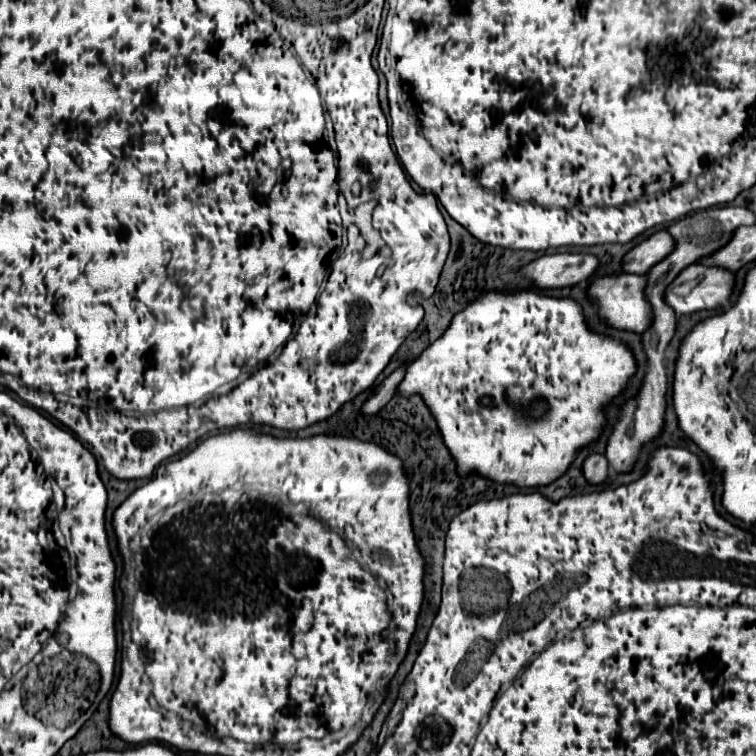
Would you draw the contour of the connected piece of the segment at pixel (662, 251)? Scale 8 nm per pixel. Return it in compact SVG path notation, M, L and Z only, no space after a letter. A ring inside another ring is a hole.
M667 230L655 232L649 238L635 244L621 260L621 266L629 274L645 274L651 266L663 260L673 250L673 238Z

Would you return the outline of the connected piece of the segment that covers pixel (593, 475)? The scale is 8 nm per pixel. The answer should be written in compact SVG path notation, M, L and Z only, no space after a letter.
M589 454L583 462L583 474L591 484L601 484L609 478L609 466L603 454Z

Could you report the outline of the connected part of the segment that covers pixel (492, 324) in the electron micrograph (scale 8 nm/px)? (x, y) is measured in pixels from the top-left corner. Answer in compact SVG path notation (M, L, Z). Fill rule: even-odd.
M523 290L523 292L513 292L513 294L499 294L499 292L489 292L489 294L483 294L481 298L477 298L473 304L469 304L463 312L455 314L453 316L453 322L451 326L445 330L445 334L433 342L415 362L411 362L405 370L405 378L401 380L401 384L397 386L397 394L403 394L403 396L411 396L411 394L421 394L425 404L431 408L437 424L439 424L439 430L443 434L443 440L445 440L445 446L451 450L453 458L457 460L457 470L461 476L467 476L469 472L479 472L481 476L493 480L493 482L507 482L507 484L517 484L517 486L545 486L553 480L557 480L565 470L567 466L573 462L575 458L575 452L597 440L599 438L599 432L601 432L601 426L605 424L605 418L603 418L603 406L607 402L611 402L613 396L617 396L625 386L627 386L627 380L629 376L635 372L635 360L629 352L629 348L617 340L611 340L611 338L603 338L603 336L597 336L593 332L587 330L585 326L585 318L583 318L583 312L579 308L579 304L575 304L573 300L569 298L549 298L549 296L541 296L541 294L535 294L531 290ZM491 396L491 404L485 406L483 404L483 398ZM537 396L543 396L549 404L547 412L543 414L543 418L539 420L533 420L533 418L523 418L519 416L517 408L521 406L527 406L533 398Z

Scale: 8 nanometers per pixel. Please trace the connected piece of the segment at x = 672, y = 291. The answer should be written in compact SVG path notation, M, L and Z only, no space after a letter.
M685 268L665 288L665 302L677 316L697 310L715 310L727 304L733 288L733 274L723 268Z

